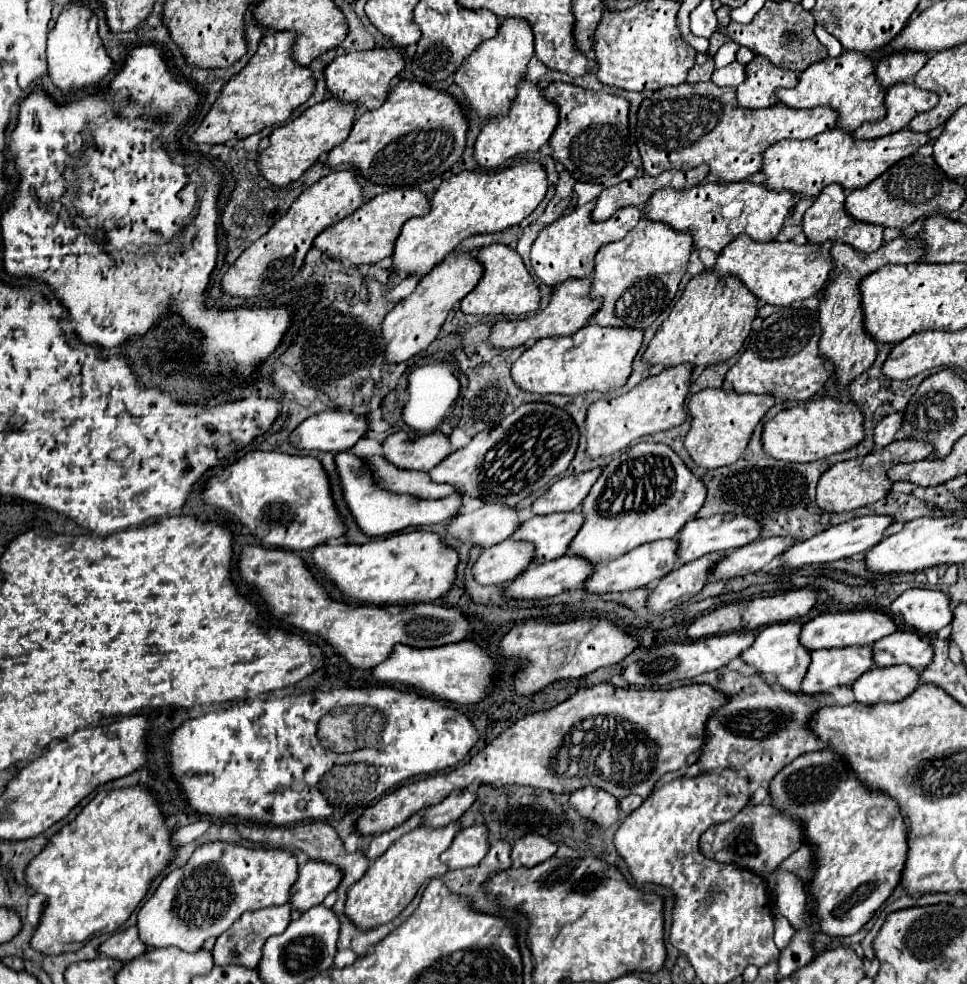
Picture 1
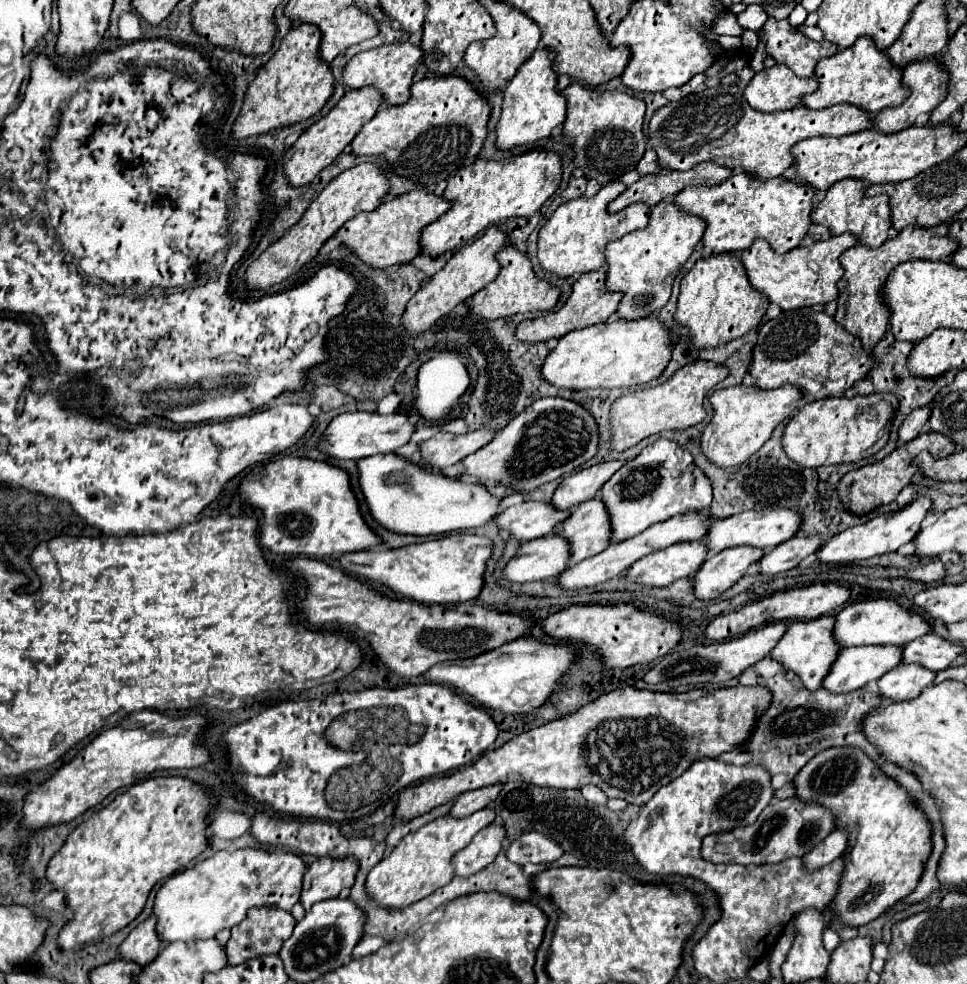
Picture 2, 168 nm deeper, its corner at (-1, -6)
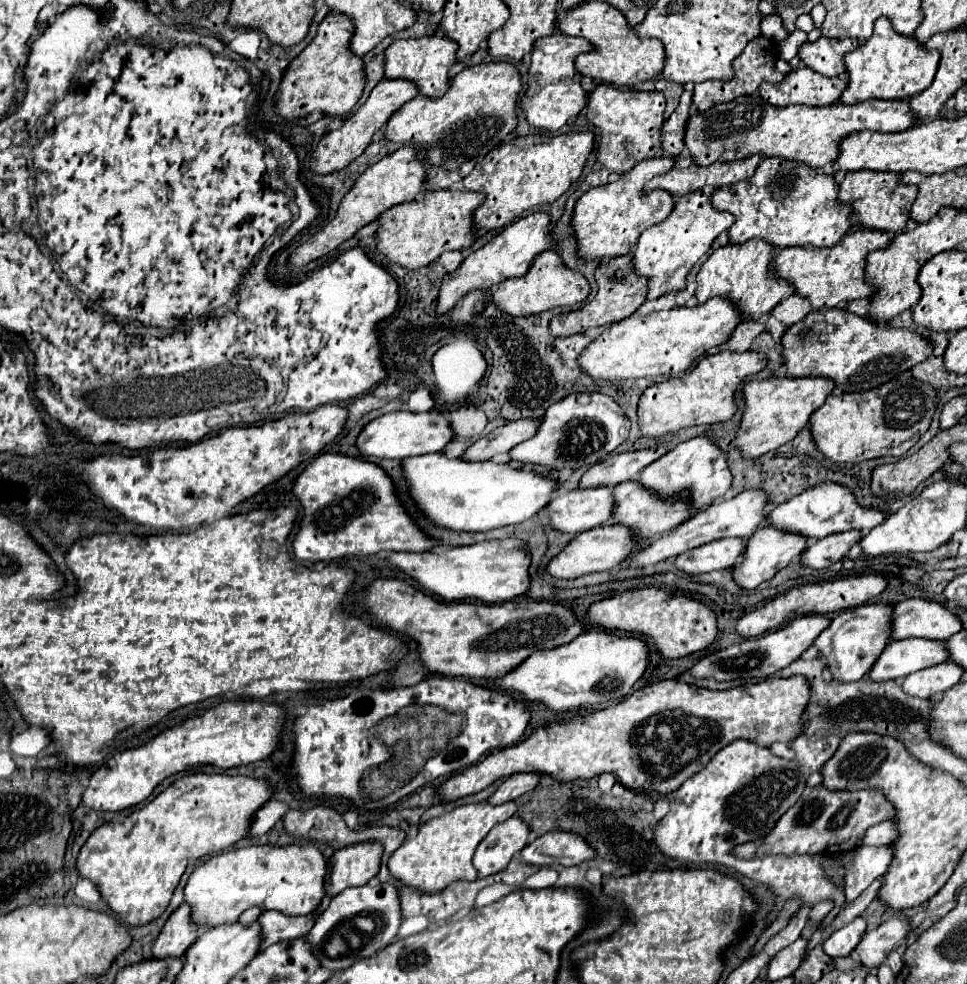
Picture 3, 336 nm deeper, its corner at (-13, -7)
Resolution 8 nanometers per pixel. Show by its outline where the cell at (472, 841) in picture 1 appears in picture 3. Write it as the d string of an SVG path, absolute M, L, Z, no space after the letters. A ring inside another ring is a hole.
M511 817L505 823L495 825L475 851L473 865L479 877L489 877L503 871L511 857L519 853L529 841L529 825L519 817Z

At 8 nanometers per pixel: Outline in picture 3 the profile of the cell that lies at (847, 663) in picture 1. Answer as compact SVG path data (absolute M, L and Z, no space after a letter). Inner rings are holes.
M901 639L887 645L885 653L875 661L873 671L867 673L873 681L903 679L909 673L939 665L949 659L943 641L935 639Z

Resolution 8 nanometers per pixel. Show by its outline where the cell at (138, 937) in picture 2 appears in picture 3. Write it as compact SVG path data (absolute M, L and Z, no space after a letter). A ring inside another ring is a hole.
M183 903L177 911L171 913L161 935L153 945L153 957L181 957L197 941L199 925L191 919L191 907Z

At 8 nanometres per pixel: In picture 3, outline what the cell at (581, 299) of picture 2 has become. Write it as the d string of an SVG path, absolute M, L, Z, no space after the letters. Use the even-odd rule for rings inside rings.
M623 255L623 257L613 257L613 259L603 259L595 271L595 281L597 281L597 295L593 301L585 303L577 311L569 311L563 315L557 315L551 319L551 333L555 337L569 337L577 333L585 333L591 327L601 327L601 325L611 325L621 319L631 317L645 301L647 297L647 277L641 277L633 269L633 257Z

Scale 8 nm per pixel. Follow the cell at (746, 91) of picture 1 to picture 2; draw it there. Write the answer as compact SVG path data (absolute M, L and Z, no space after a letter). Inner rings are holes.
M775 64L757 72L743 94L755 110L777 112L797 106L803 94L815 90L817 82L813 78L799 78L785 64Z

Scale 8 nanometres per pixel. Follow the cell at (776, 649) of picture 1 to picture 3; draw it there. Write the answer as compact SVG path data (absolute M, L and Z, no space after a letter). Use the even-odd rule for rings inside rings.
M871 603L855 609L845 609L835 615L829 629L817 637L813 647L821 651L821 657L827 661L833 679L839 681L859 681L863 679L883 649L891 643L891 625L893 625L893 609L889 603Z

